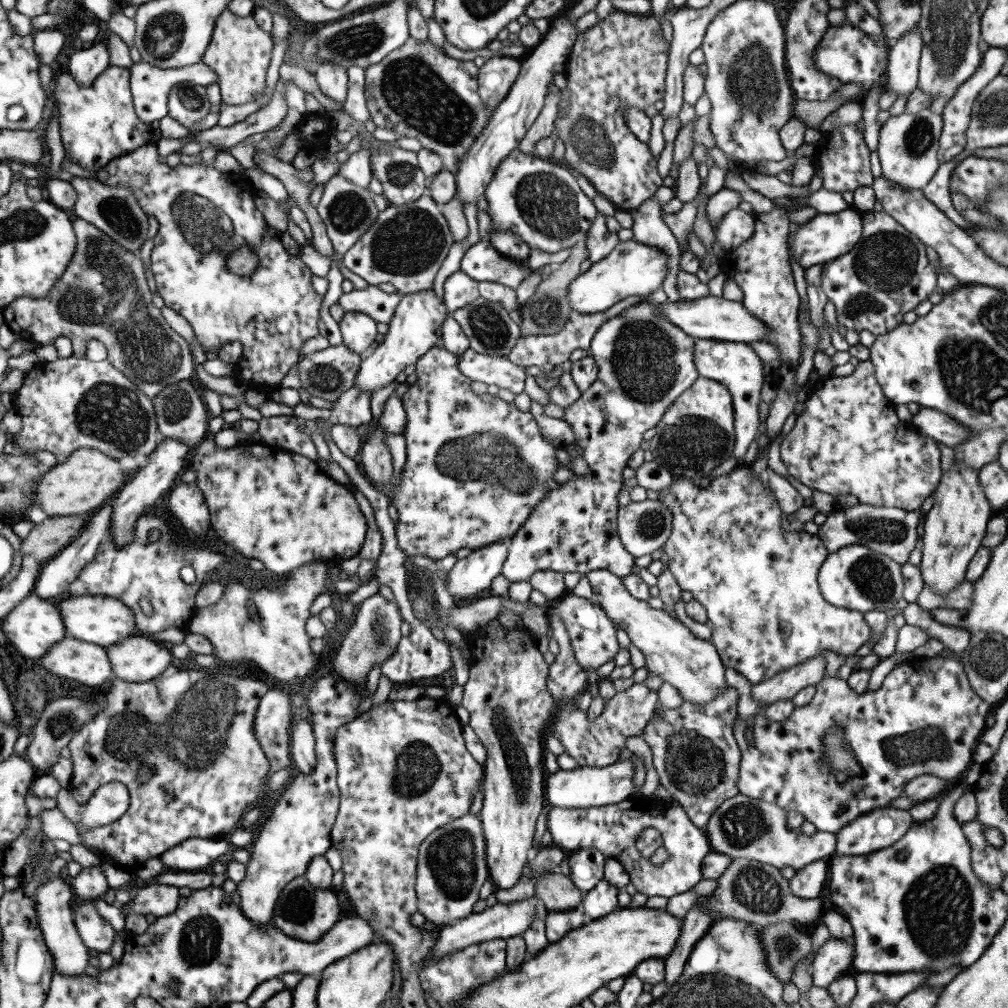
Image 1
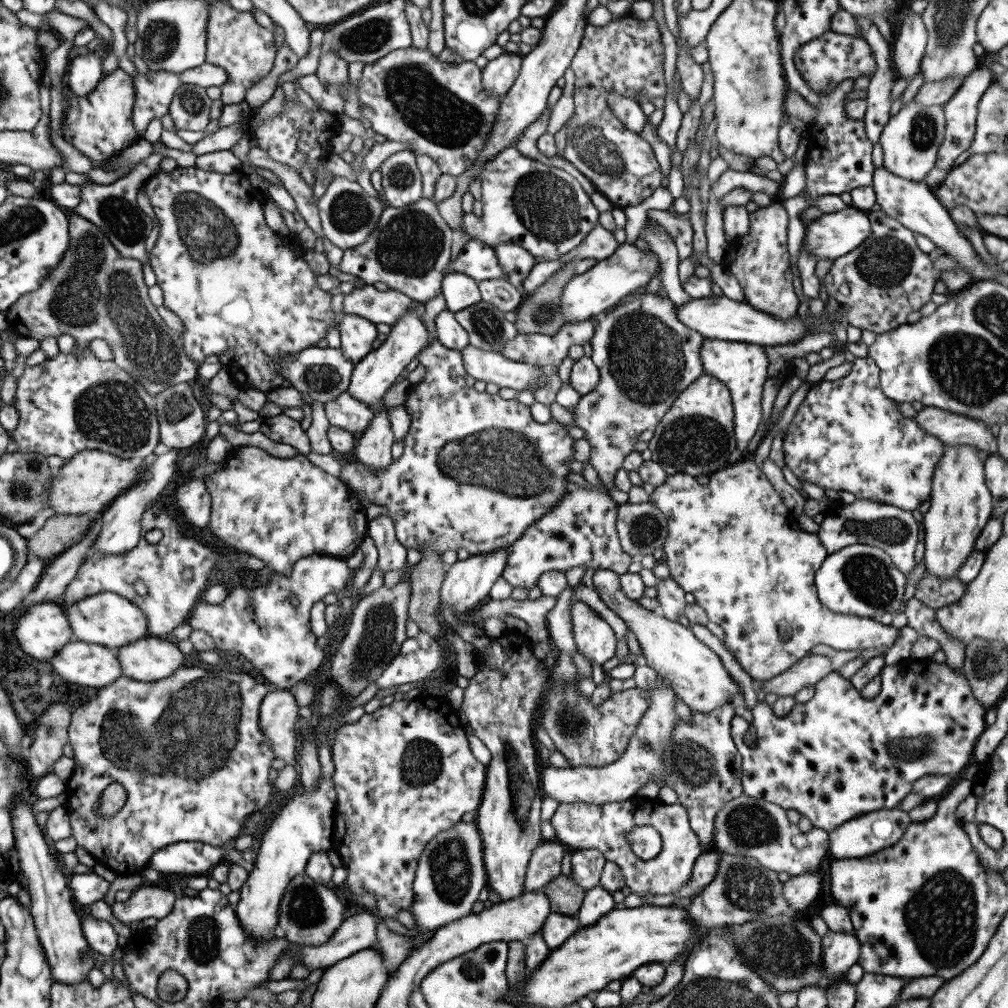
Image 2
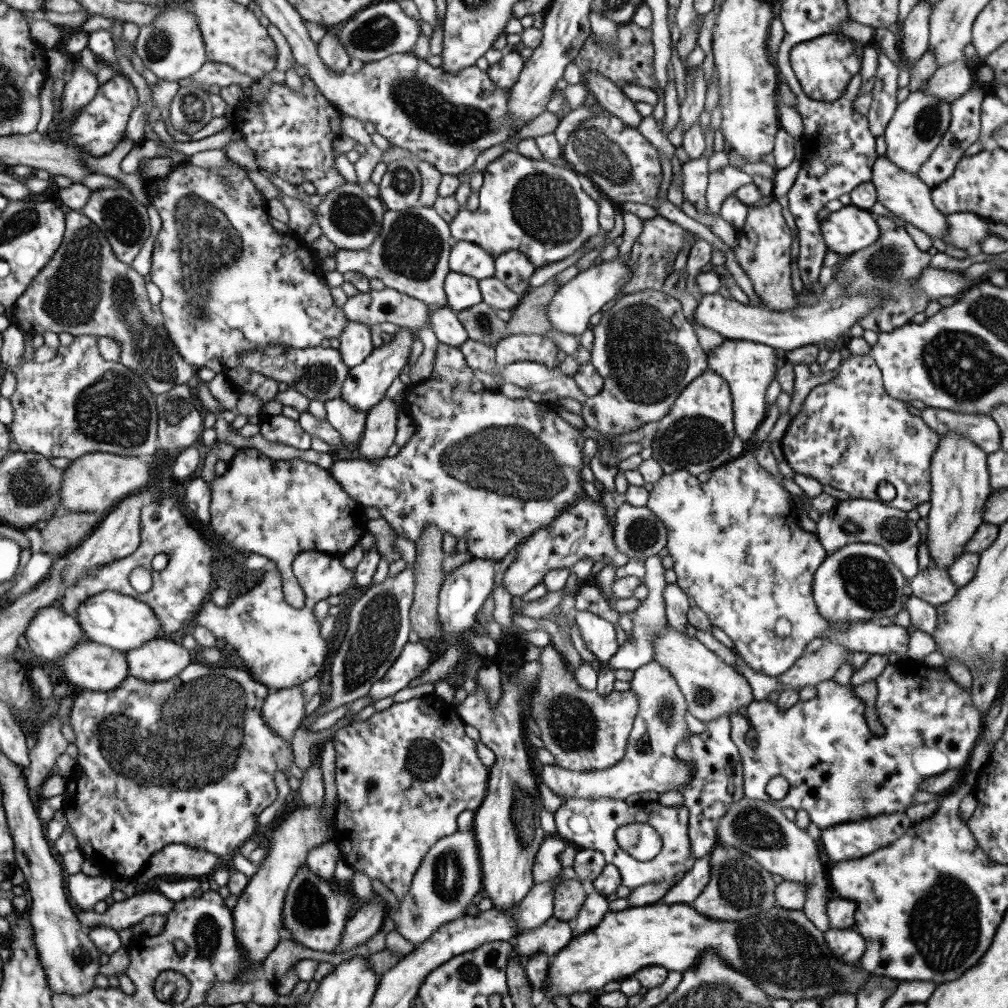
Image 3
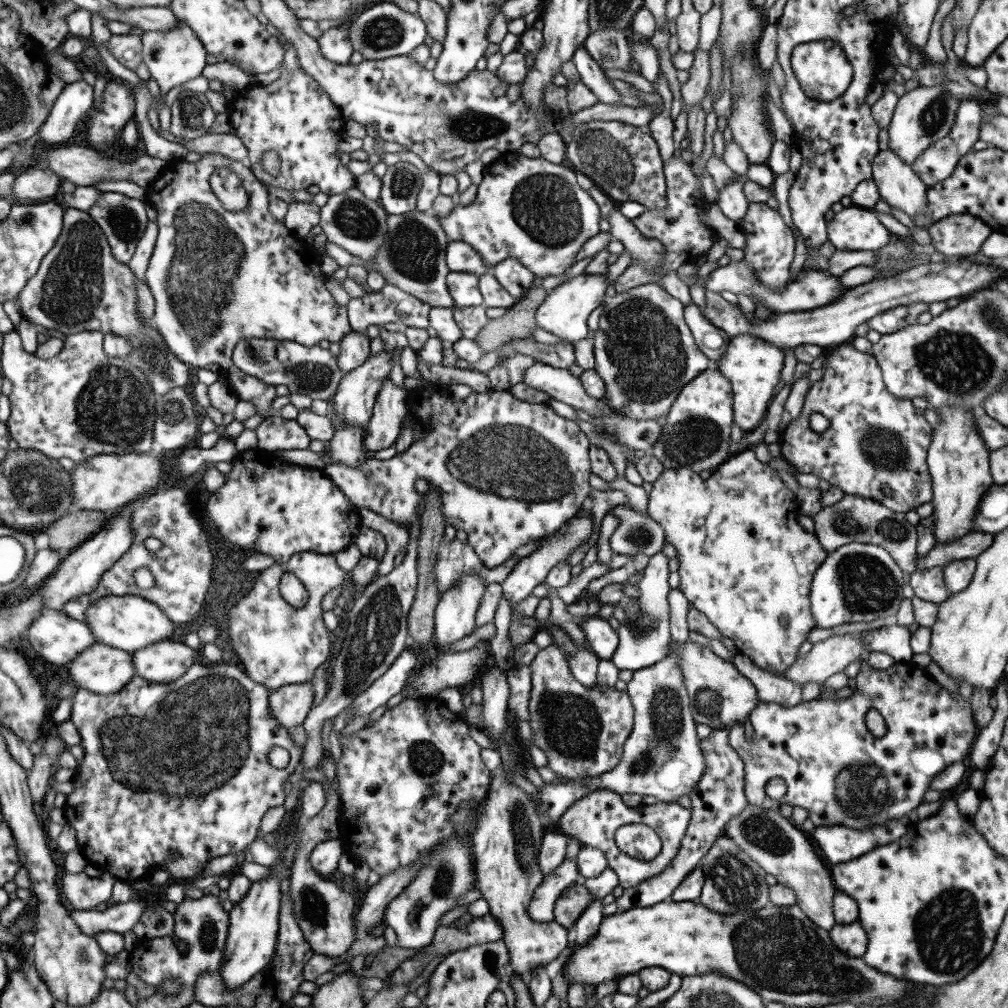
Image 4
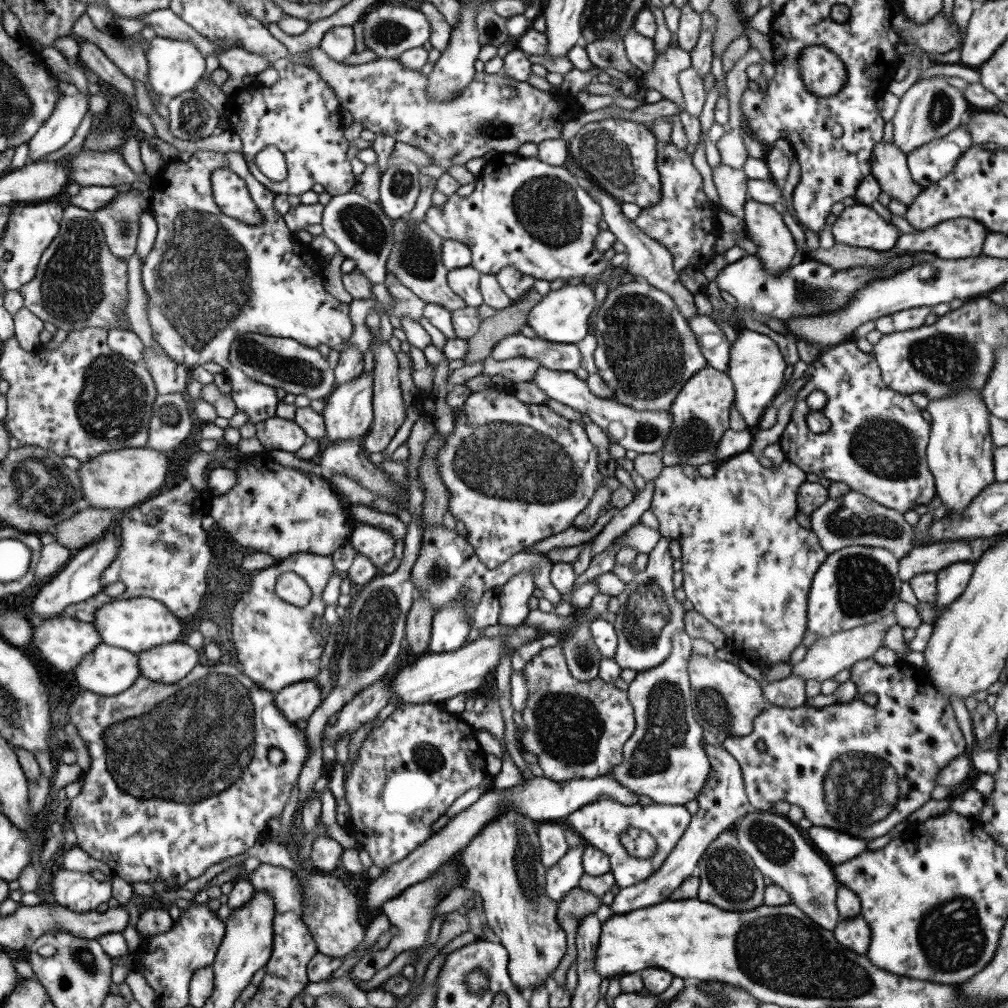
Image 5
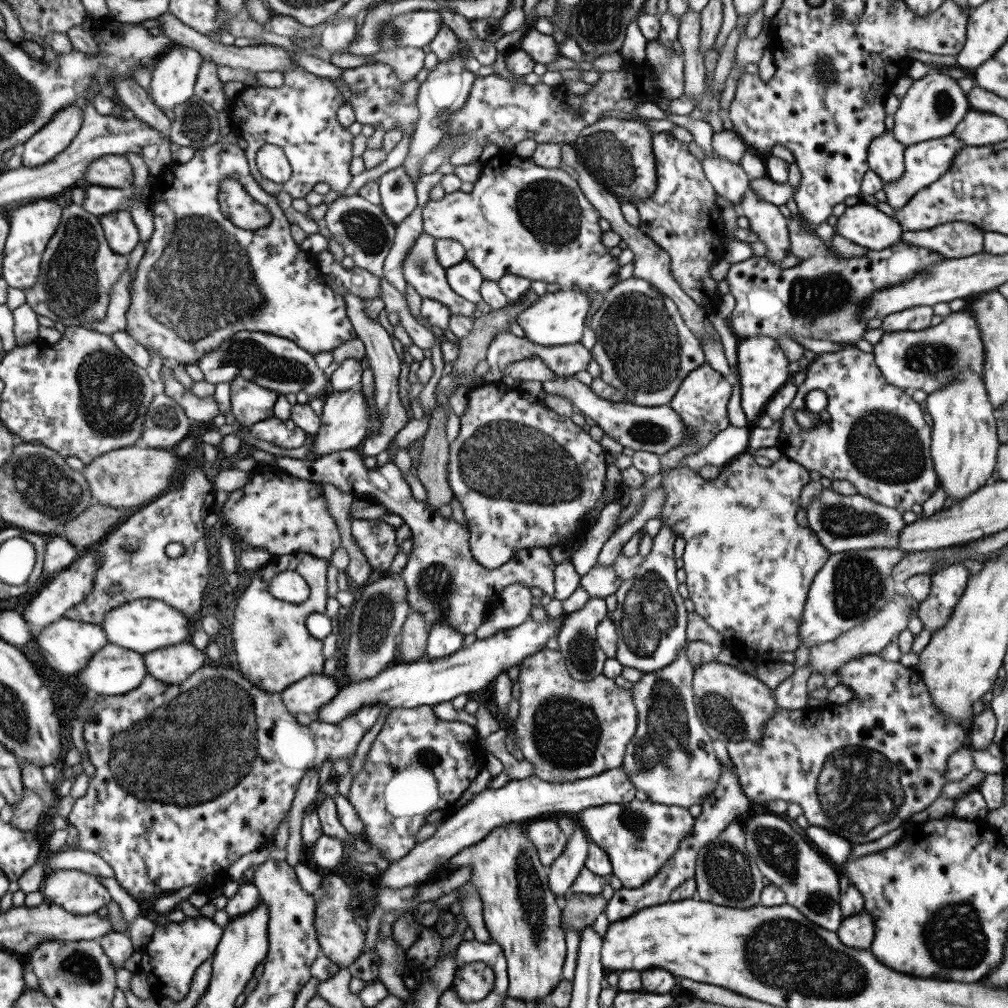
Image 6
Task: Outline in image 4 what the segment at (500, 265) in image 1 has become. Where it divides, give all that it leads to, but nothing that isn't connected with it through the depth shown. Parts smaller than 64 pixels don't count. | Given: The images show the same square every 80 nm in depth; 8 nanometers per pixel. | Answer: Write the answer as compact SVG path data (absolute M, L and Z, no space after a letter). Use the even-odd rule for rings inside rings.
M448 241L444 259L450 271L468 272L478 277L490 272L481 255L466 242Z

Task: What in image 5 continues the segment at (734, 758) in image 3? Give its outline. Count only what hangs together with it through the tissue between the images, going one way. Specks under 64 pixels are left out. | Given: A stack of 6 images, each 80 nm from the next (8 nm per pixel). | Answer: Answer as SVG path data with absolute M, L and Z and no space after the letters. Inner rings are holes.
M706 744L704 750L710 761L710 776L696 798L698 810L690 815L687 828L662 865L645 880L617 891L609 904L613 915L625 914L669 900L669 893L673 892L687 877L698 876L697 863L709 843L715 840L718 834L730 828L734 820L755 810L749 804L744 792L739 763L721 745Z

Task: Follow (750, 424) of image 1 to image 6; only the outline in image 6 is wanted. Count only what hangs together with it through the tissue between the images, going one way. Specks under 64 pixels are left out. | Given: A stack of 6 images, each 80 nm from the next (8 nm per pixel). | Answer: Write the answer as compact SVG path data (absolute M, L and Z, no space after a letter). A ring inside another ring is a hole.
M753 335L738 339L735 356L740 407L748 422L755 421L763 413L763 409L769 399L790 378L790 374L787 371L789 360L786 358L784 348L781 348L775 339L763 335Z

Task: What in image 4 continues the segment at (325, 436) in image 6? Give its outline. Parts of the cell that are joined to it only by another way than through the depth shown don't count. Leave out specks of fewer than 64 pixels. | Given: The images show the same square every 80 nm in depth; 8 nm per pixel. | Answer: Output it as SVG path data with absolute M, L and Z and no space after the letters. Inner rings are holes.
M381 350L367 357L361 366L353 367L350 371L343 374L334 395L330 399L331 406L334 408L332 413L336 417L342 418L340 423L349 423L361 428L367 424L369 416L371 416L375 397L379 392L382 382L389 376L391 364L391 353Z

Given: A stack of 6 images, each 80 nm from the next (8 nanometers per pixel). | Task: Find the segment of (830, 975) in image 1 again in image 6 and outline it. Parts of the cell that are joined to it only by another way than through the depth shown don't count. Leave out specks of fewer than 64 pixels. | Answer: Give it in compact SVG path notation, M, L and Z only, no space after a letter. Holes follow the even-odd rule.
M862 910L844 918L838 926L839 942L857 950L867 950L873 940L873 921L868 912Z

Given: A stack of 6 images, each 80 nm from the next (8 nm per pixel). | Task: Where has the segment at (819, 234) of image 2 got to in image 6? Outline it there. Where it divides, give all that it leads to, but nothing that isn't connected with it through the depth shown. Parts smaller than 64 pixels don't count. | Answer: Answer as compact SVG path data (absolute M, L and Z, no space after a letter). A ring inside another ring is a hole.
M859 201L845 207L836 219L834 232L869 250L883 250L900 241L901 225L877 207Z

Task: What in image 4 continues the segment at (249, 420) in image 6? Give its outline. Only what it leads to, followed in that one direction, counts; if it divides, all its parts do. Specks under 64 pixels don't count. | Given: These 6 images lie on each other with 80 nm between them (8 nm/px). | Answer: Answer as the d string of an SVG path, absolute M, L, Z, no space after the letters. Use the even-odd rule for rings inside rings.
M205 153L199 161L193 163L180 160L173 170L163 172L150 186L150 190L146 199L152 205L156 212L156 225L158 228L154 247L151 256L148 260L148 265L144 274L143 282L148 286L153 300L155 300L154 314L151 318L151 324L156 328L156 331L160 334L162 341L166 344L166 347L181 361L189 366L203 367L204 364L213 363L218 364L219 373L224 381L229 385L229 389L239 401L250 402L256 408L256 414L267 416L272 412L270 407L271 402L275 396L275 389L273 385L261 382L255 377L249 376L242 372L237 367L235 362L235 346L240 339L243 338L271 338L275 340L291 340L300 344L301 346L313 346L317 345L319 340L328 340L329 342L338 342L340 338L343 338L350 331L348 318L346 317L346 310L340 308L340 306L333 301L333 297L329 294L329 291L325 288L324 281L325 276L319 271L319 264L321 264L321 258L323 254L317 252L311 242L308 242L304 238L297 238L294 233L287 230L282 221L275 220L269 211L267 210L267 201L271 198L267 189L261 182L254 178L254 175L245 166L241 165L239 161L235 161L225 156L216 153ZM217 168L229 168L231 171L238 175L241 186L247 193L247 204L244 209L238 211L228 211L222 207L221 201L215 196L215 193L210 187L209 177L213 174L213 171Z

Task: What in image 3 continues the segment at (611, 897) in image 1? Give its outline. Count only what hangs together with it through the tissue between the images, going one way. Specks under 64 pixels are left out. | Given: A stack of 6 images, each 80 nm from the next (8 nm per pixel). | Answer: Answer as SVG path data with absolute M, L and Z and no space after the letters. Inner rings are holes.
M588 889L581 908L571 920L573 933L576 935L589 932L603 918L608 911L607 908L609 908L609 901L606 895Z

